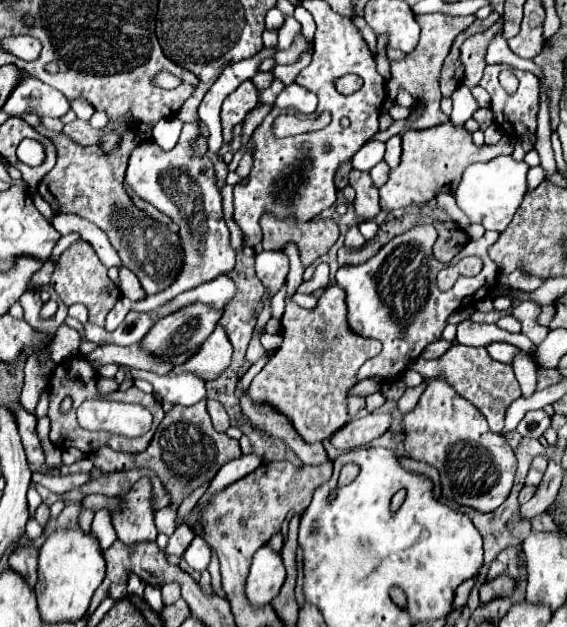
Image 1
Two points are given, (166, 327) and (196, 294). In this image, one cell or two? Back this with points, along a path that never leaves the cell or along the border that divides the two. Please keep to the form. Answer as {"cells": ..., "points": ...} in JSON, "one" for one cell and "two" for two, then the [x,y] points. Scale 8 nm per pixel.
{"cells":"two","points":[[160,318],[170,315],[170,313],[185,307],[187,304],[197,302],[205,303],[217,310],[225,310]]}

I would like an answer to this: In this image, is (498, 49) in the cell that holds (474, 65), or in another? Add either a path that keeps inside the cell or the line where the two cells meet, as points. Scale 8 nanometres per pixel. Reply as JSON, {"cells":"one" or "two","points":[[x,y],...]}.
{"cells":"two","points":[[487,65],[486,55],[488,45],[490,44],[490,41],[494,38],[494,35],[496,35],[498,31],[503,30]]}

